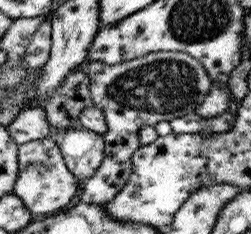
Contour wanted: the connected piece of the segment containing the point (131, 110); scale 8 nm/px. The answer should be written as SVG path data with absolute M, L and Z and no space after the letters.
M152 52L138 59L107 65L102 61L88 61L79 67L79 71L90 75L92 81L91 93L94 106L102 110L107 127L104 139L106 140L106 157L103 159L100 169L84 181L84 191L77 202L106 204L118 197L124 186L131 179L132 158L139 149L140 135L138 131L144 125L155 126L160 121L172 121L173 119L191 114L207 97L213 85L211 76L200 64L200 60L182 52Z

